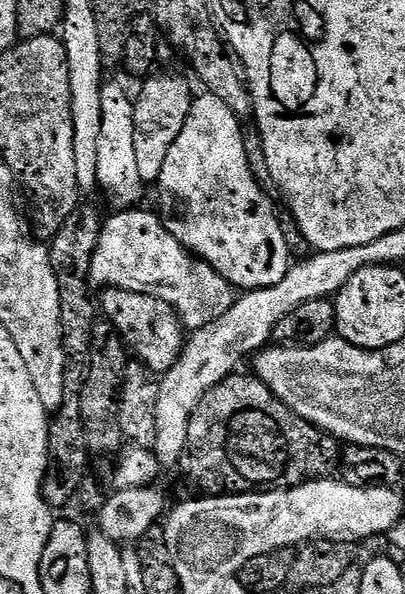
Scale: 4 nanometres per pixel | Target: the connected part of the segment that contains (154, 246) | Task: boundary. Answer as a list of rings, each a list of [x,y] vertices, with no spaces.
[[[140,208],[113,212],[113,217],[103,222],[92,256],[91,280],[128,293],[144,293],[145,298],[156,297],[172,306],[188,331],[206,327],[226,315],[234,300],[234,290],[228,281],[174,239],[155,212],[147,213]]]

